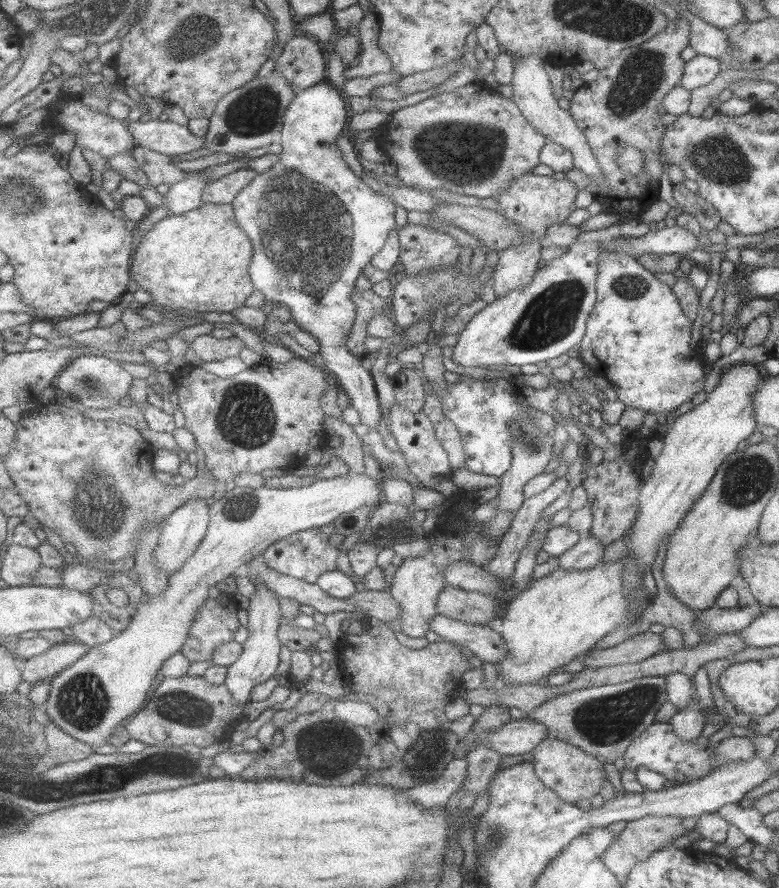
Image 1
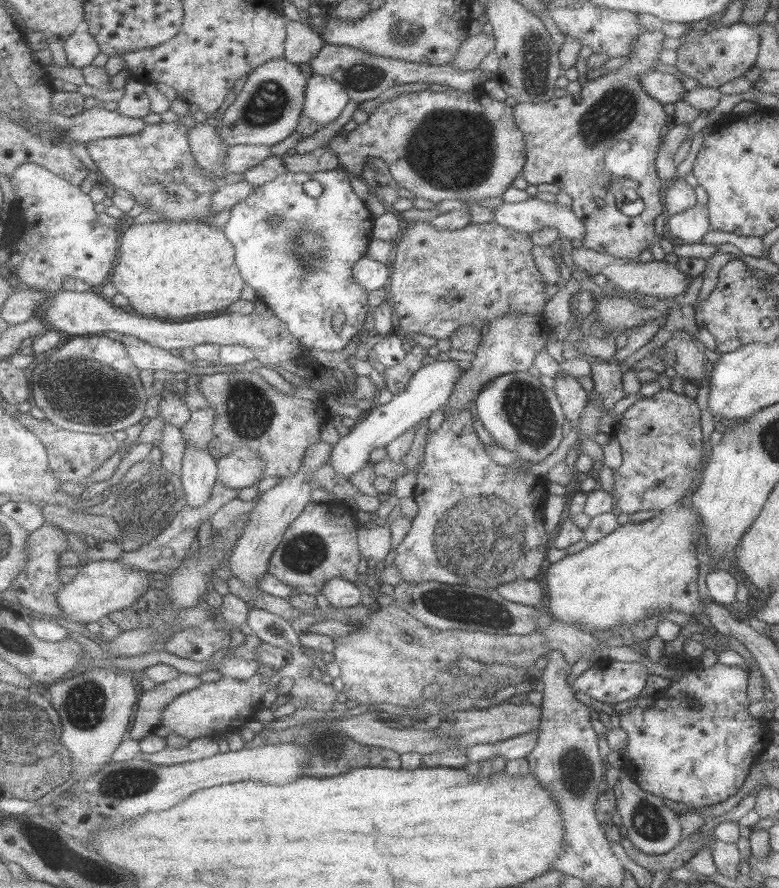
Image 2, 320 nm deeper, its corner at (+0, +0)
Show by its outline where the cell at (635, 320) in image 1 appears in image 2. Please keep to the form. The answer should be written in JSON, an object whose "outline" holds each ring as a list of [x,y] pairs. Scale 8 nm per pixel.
{"outline":[[[536,196],[526,200],[504,202],[493,209],[494,221],[525,236],[531,236],[543,228],[554,228],[565,239],[582,240],[585,234],[583,223],[573,214],[570,206],[549,203]]]}

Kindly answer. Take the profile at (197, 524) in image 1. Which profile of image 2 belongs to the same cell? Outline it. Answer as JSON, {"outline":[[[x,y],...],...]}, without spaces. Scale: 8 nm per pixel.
{"outline":[[[188,446],[184,456],[182,495],[189,506],[201,508],[211,500],[213,488],[219,481],[219,466],[217,458],[209,454],[209,450]]]}

